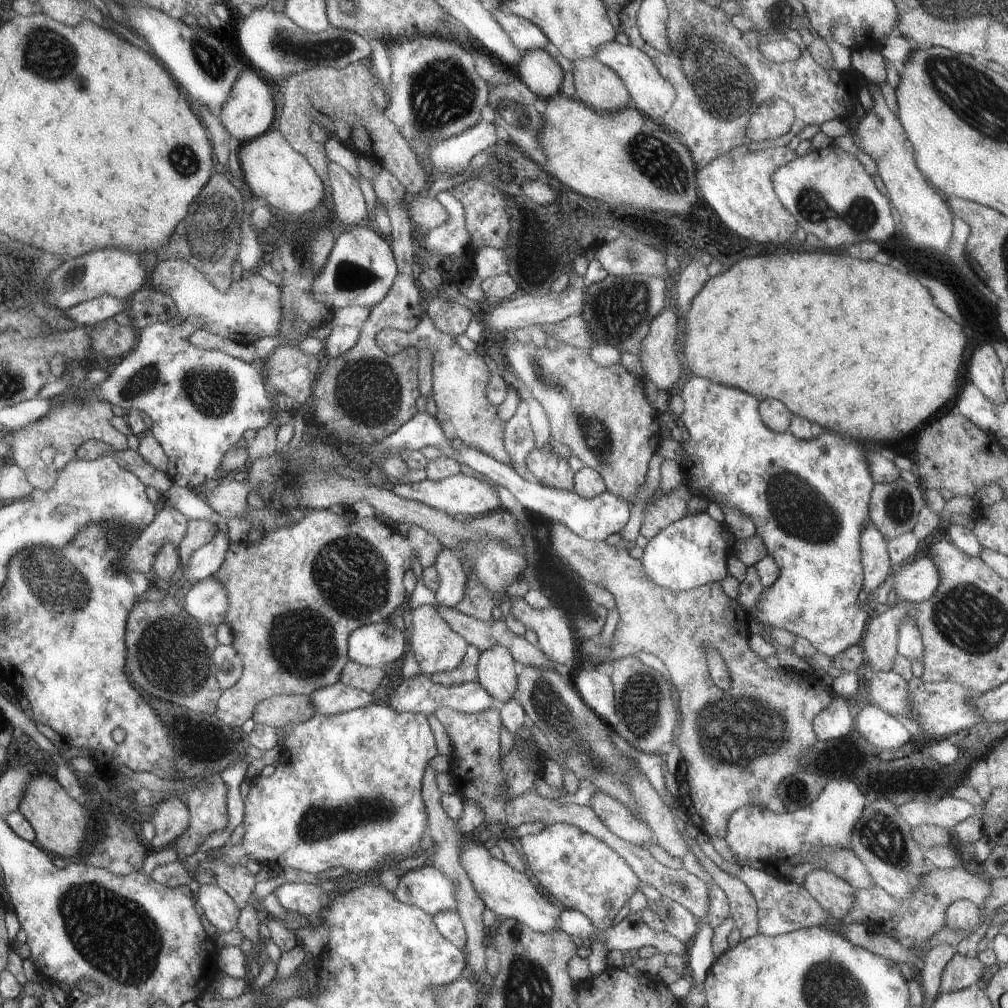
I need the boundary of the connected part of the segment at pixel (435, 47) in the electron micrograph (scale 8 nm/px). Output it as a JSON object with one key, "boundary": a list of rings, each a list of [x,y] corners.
{"boundary":[[[443,35],[391,41],[387,49],[392,74],[386,116],[397,125],[422,164],[423,159],[429,160],[431,145],[478,124],[490,86],[476,72],[469,50]]]}

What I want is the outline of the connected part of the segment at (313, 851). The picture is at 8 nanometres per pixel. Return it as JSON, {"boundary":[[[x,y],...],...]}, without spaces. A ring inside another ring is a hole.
{"boundary":[[[385,701],[370,704],[369,707],[361,707],[338,715],[325,716],[314,715],[308,721],[287,722],[282,729],[277,729],[279,737],[285,735],[282,746],[282,758],[275,763],[276,772],[270,776],[261,775],[252,780],[250,792],[246,798],[246,821],[243,825],[246,829],[245,839],[233,846],[227,844],[219,848],[223,860],[230,867],[246,867],[250,861],[261,862],[272,869],[291,868],[307,873],[318,874],[324,870],[342,866],[348,872],[354,872],[358,876],[365,874],[367,870],[384,869],[397,863],[399,860],[416,856],[422,852],[421,839],[429,832],[429,810],[424,800],[424,777],[426,768],[432,758],[437,756],[437,747],[434,734],[428,723],[426,715],[421,713],[400,713],[392,709]],[[388,854],[394,854],[394,858],[385,861]]]}

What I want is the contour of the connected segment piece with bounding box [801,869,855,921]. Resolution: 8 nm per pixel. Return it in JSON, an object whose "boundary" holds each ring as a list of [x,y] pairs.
{"boundary":[[[823,869],[806,874],[801,885],[836,920],[843,921],[854,906],[854,888]]]}

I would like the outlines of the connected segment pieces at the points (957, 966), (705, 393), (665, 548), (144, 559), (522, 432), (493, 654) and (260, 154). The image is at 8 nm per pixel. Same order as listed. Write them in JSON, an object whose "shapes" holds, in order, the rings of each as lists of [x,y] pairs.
{"shapes":[[[[955,955],[942,972],[941,992],[957,992],[972,986],[972,984],[982,985],[984,968],[980,958]]],[[[688,376],[684,388],[677,392],[684,401],[684,412],[679,417],[682,420],[682,426],[690,431],[688,442],[683,444],[685,456],[681,466],[683,477],[689,482],[689,485],[698,496],[708,498],[718,505],[724,503],[729,507],[734,507],[743,512],[743,515],[750,517],[755,524],[758,536],[762,538],[768,555],[776,561],[779,566],[779,575],[776,582],[763,589],[761,599],[759,600],[754,611],[748,614],[750,620],[760,622],[766,628],[784,629],[794,633],[797,637],[804,637],[809,640],[819,652],[828,656],[835,657],[839,652],[846,650],[852,645],[858,645],[862,639],[862,632],[866,628],[866,623],[873,614],[873,608],[868,604],[864,606],[858,602],[858,593],[863,588],[863,564],[861,561],[860,539],[862,531],[869,524],[869,502],[871,492],[875,482],[869,469],[869,458],[865,451],[865,443],[842,437],[833,431],[825,431],[817,439],[802,440],[795,437],[792,433],[777,433],[770,427],[767,427],[759,413],[760,399],[740,390],[738,388],[727,387],[726,385],[716,384],[714,381],[704,377]]],[[[706,511],[690,514],[681,520],[666,526],[654,536],[639,560],[642,562],[646,575],[657,586],[672,591],[690,591],[708,583],[720,583],[726,578],[726,560],[735,552],[735,537],[726,522],[718,522]]],[[[165,506],[157,517],[144,529],[133,542],[127,556],[118,564],[121,571],[140,571],[149,573],[155,562],[156,553],[161,546],[172,543],[179,548],[187,533],[189,521],[176,507]]],[[[520,414],[512,416],[508,422],[505,422],[504,435],[505,448],[514,463],[514,469],[524,479],[532,480],[526,463],[533,446],[529,416],[520,416]]],[[[497,645],[485,651],[478,660],[478,683],[498,703],[504,704],[515,698],[517,679],[515,661],[508,648]]],[[[274,128],[250,142],[246,141],[238,148],[238,158],[242,180],[257,202],[272,204],[276,210],[287,211],[291,216],[302,216],[319,207],[326,198],[325,183],[310,166],[309,160]]]]}

